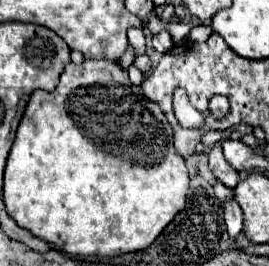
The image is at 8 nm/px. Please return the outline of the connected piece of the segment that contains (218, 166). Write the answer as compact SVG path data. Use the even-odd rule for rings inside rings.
M213 146L209 152L209 166L215 174L215 178L219 178L227 188L235 188L239 184L239 174L233 170L233 166L225 160L221 146Z

